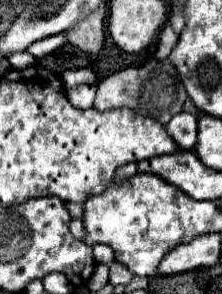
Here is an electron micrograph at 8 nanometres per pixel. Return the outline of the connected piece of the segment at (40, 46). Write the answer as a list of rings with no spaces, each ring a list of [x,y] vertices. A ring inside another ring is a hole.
[[[74,27],[66,29],[66,31],[60,33],[60,35],[54,35],[54,37],[48,37],[48,39],[44,39],[44,41],[38,41],[36,45],[32,45],[32,49],[28,49],[28,53],[32,53],[36,59],[40,59],[40,57],[44,57],[46,53],[52,53],[52,51],[60,49],[62,45],[68,43],[68,35],[70,35],[72,29],[74,29]]]

